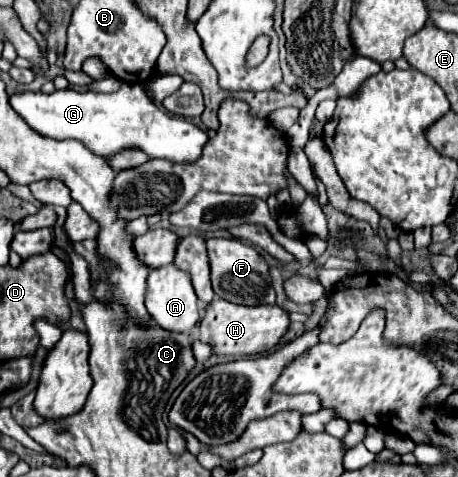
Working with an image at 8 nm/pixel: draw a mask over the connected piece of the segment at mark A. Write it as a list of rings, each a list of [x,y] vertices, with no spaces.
[[[173,264],[149,272],[145,306],[151,318],[155,320],[155,324],[171,332],[189,332],[199,320],[199,306],[197,306],[195,290],[191,286],[191,278],[183,270],[177,270]]]

